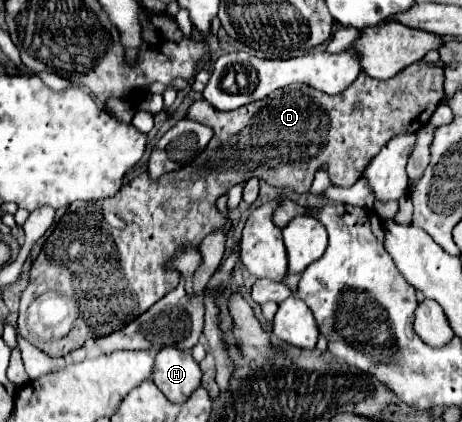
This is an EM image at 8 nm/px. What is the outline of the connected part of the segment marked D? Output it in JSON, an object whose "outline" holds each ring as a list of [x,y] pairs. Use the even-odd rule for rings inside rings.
{"outline":[[[420,60],[398,72],[394,80],[386,82],[374,80],[360,72],[358,80],[340,96],[328,96],[316,88],[310,88],[308,84],[292,84],[272,92],[264,100],[250,102],[230,112],[220,112],[210,102],[196,100],[190,106],[188,116],[214,130],[206,150],[194,158],[192,164],[156,180],[152,180],[148,172],[142,172],[132,182],[124,184],[114,198],[96,202],[76,200],[70,204],[68,212],[56,224],[54,232],[44,242],[40,256],[32,264],[28,288],[20,298],[20,312],[16,322],[18,334],[50,358],[58,358],[84,346],[88,338],[100,338],[122,328],[128,320],[144,314],[152,304],[166,296],[166,292],[178,286],[178,272],[166,268],[166,262],[172,260],[180,248],[198,246],[210,232],[228,232],[232,228],[230,218],[218,212],[216,200],[224,196],[234,184],[258,176],[258,168],[268,168],[270,176],[272,168],[272,186],[294,192],[308,192],[318,166],[328,164],[332,184],[350,188],[356,184],[356,180],[360,180],[366,164],[390,138],[398,134],[414,134],[428,124],[444,96],[442,84],[442,64],[426,64]],[[60,316],[64,320],[72,320],[72,328],[64,336],[60,336]]]}

